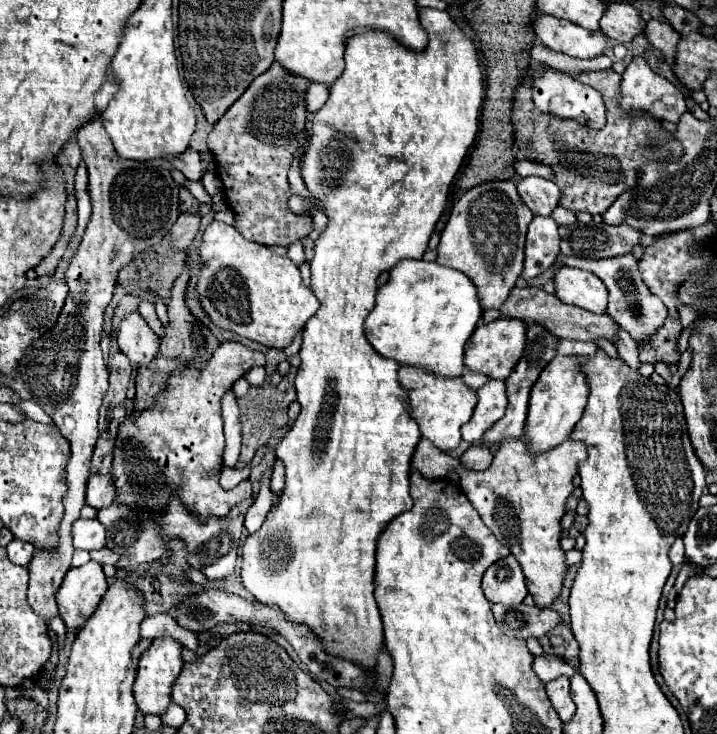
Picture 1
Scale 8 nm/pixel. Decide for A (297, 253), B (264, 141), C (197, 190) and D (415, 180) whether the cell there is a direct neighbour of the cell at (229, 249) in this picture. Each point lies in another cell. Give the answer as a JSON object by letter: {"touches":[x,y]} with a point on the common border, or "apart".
{"A":{"touches":[292,260]},"B":{"touches":[248,238]},"C":"apart","D":{"touches":[316,310]}}

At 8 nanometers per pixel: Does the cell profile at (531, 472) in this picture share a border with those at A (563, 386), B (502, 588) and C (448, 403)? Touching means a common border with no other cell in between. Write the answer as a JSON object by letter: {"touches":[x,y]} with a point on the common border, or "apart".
{"A":{"touches":[544,450]},"B":{"touches":[521,570]},"C":{"touches":[434,444]}}

